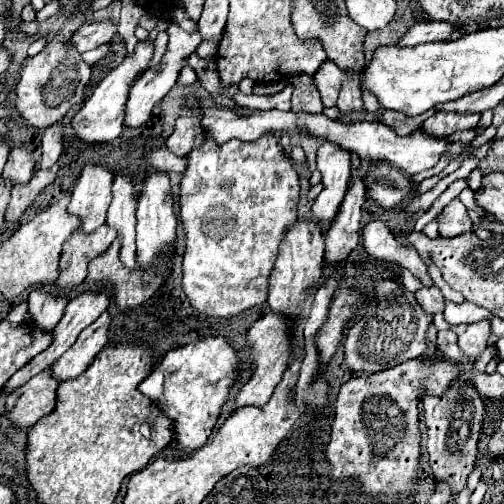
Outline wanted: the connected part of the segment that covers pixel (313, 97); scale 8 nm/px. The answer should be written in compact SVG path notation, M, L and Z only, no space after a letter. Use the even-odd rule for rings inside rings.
M296 75L292 77L295 85L292 94L292 111L306 111L306 113L320 113L324 105L320 103L320 95L316 93L316 87L312 83L312 77L308 75Z

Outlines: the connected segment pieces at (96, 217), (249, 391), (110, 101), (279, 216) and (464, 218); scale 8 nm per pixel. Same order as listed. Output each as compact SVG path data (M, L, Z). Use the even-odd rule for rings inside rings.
M86 163L82 169L82 175L80 175L80 179L72 191L68 213L76 215L82 221L80 229L84 233L92 233L96 227L106 223L106 211L108 211L110 203L112 203L112 173L110 173L110 169L104 165Z
M266 311L246 333L246 345L248 345L248 357L252 361L252 375L250 379L240 387L236 399L234 399L234 411L240 407L262 407L272 397L272 394L281 381L284 371L290 361L290 341L288 341L288 325L284 323L280 315Z
M148 39L140 41L138 47L136 47L136 53L128 55L116 69L112 69L98 83L98 87L94 89L90 99L76 111L76 115L70 121L76 137L82 143L88 143L88 145L92 145L92 143L108 143L108 141L114 141L114 139L120 137L122 121L124 121L124 105L126 105L126 99L128 99L130 85L138 77L138 73L148 67L150 57L152 57L152 41L148 41Z
M264 135L256 143L230 139L224 145L206 139L198 149L190 151L188 167L180 181L180 219L186 233L182 289L192 309L206 317L226 319L254 305L266 303L268 281L276 263L278 247L288 227L296 221L298 193L298 173L274 135Z
M456 197L438 215L438 225L440 225L440 235L444 235L444 239L452 239L456 235L470 231L472 219L468 217L468 209Z

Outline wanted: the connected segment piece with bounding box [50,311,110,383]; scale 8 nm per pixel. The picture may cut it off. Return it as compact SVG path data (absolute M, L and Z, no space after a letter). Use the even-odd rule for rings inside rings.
M104 311L92 325L88 325L80 333L76 343L50 367L52 377L62 383L82 375L94 361L94 357L106 347L108 325L110 325L110 315Z

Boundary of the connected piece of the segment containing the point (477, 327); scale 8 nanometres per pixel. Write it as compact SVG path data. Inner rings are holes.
M478 321L468 325L468 329L458 337L458 347L470 361L476 361L478 355L488 347L488 337L490 337L490 323Z

